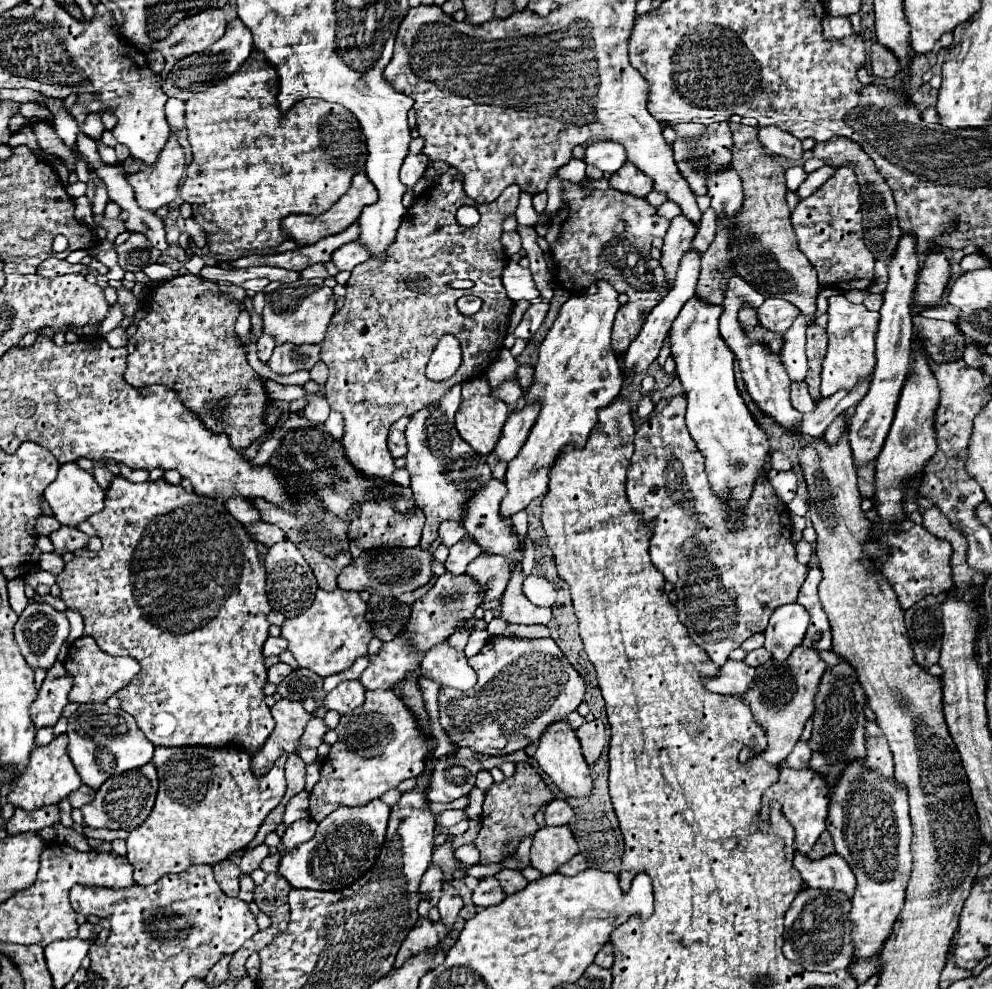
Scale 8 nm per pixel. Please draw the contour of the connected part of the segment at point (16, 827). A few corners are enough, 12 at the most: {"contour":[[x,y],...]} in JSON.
{"contour":[[17,807],[5,829],[11,835],[39,831],[59,821],[59,807]]}

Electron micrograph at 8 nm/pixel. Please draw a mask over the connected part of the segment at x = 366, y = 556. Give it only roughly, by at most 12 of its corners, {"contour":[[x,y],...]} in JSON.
{"contour":[[421,547],[363,551],[339,589],[399,597],[431,577]]}

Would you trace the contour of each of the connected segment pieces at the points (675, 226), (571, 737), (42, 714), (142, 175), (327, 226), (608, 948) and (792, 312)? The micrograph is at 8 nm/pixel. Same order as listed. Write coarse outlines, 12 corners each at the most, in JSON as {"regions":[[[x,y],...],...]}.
{"regions":[[[677,215],[665,235],[661,265],[673,285],[697,225]],[[567,721],[539,737],[535,761],[565,795],[591,791],[589,767]],[[61,661],[31,703],[31,721],[53,727],[69,703],[71,675]],[[177,133],[155,165],[129,173],[139,207],[171,205],[185,171]],[[363,171],[327,213],[289,215],[288,237],[301,247],[345,231],[375,203]],[[605,943],[597,953],[595,963],[611,969],[615,961],[613,945]],[[769,297],[759,307],[759,323],[785,335],[799,309],[785,299]]]}

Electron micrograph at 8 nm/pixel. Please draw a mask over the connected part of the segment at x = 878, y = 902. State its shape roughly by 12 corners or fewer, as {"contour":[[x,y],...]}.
{"contour":[[847,767],[827,831],[857,877],[853,959],[879,955],[911,875],[907,789]]}

